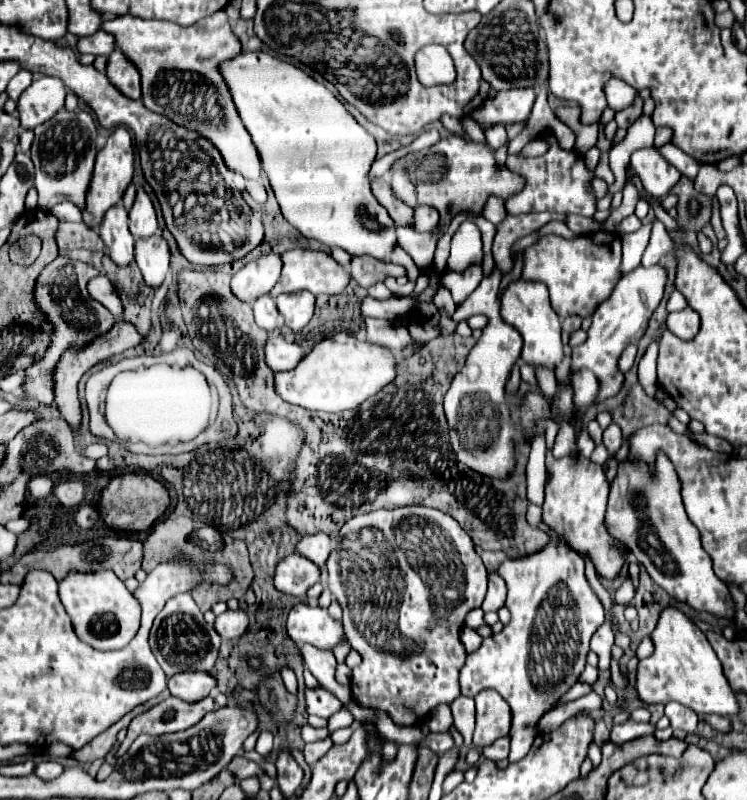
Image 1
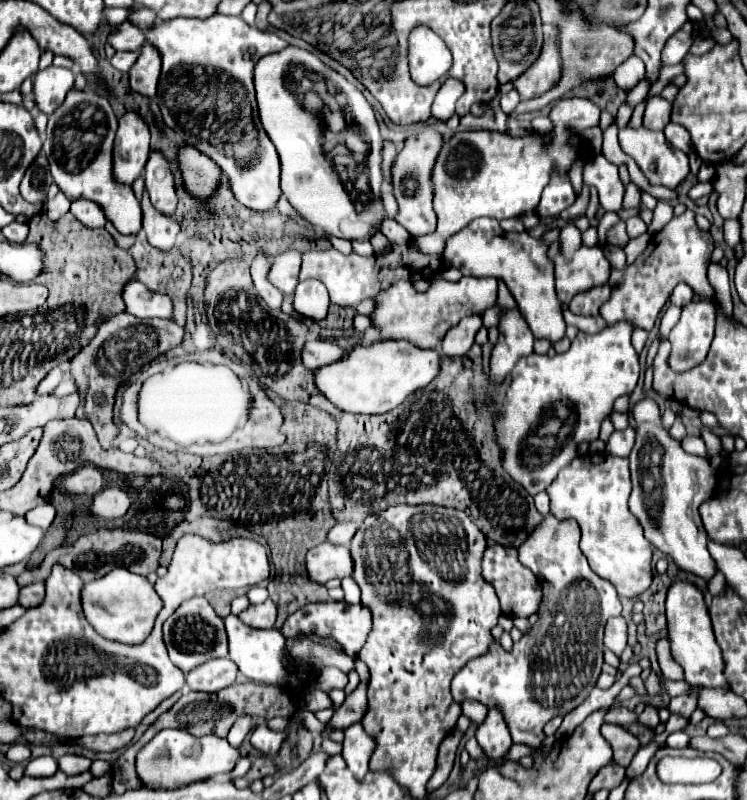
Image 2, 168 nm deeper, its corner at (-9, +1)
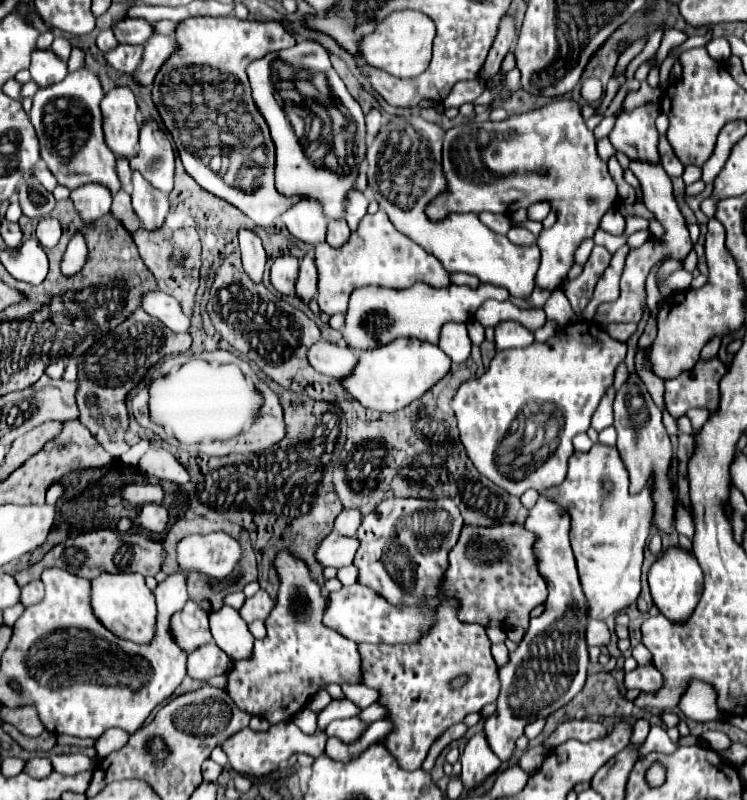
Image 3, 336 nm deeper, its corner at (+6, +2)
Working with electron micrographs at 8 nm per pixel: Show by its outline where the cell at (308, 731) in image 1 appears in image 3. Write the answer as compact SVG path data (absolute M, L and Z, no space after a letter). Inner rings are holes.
M281 721L277 725L271 725L267 731L259 733L253 731L249 727L241 729L241 733L229 737L227 741L223 741L223 751L229 757L229 765L245 775L269 775L283 763L287 761L291 755L295 753L309 753L317 758L324 753L327 742L327 735L325 732L317 732L314 735L305 735L301 733L301 729L297 729L297 725L293 721Z

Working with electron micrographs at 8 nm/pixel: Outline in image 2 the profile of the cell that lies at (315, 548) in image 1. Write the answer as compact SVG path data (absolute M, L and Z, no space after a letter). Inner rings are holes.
M340 522L328 532L328 540L334 544L350 544L358 530L356 522Z

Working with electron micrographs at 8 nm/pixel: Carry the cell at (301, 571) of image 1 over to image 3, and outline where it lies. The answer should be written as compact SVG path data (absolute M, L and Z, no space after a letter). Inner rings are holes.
M329 533L317 547L315 559L323 567L349 567L353 563L357 551L357 539L355 537L341 537L337 533Z

